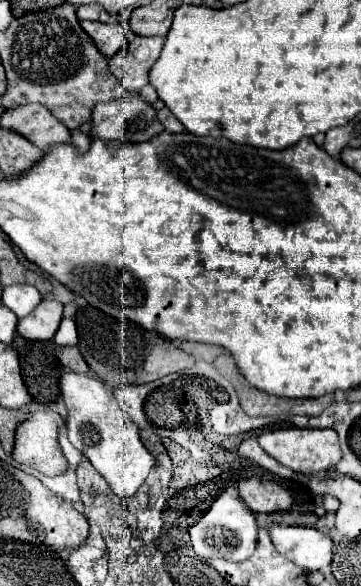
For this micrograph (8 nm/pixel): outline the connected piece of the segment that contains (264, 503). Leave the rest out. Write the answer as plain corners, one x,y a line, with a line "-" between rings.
258,476
244,479
236,487
240,493
240,499
254,513
286,511
292,507
294,502
291,491
282,483
258,479

